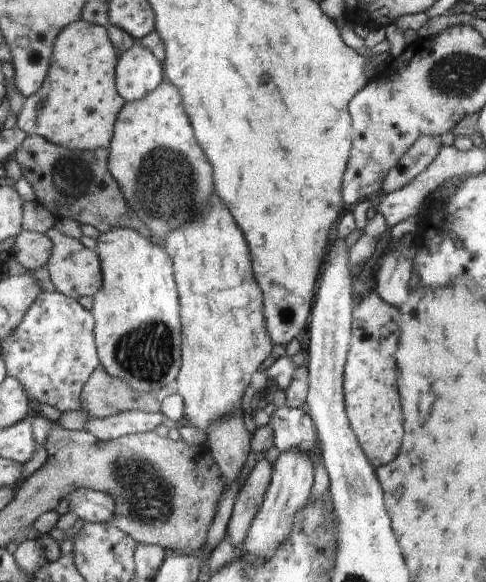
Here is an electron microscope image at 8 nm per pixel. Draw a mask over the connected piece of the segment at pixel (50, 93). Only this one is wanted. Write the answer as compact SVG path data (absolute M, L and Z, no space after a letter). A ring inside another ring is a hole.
M85 20L72 23L57 40L45 87L28 97L19 113L18 127L66 148L111 148L119 116L127 105L117 87L120 57L108 28Z

